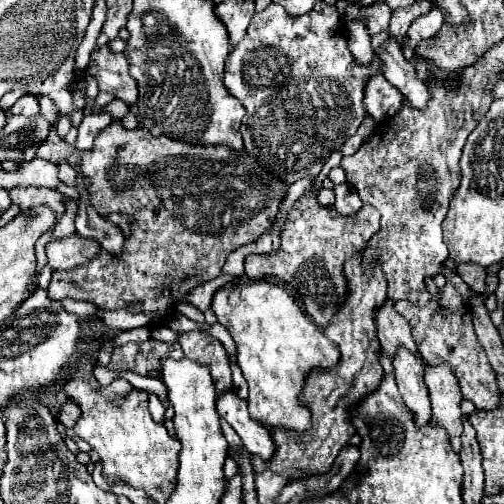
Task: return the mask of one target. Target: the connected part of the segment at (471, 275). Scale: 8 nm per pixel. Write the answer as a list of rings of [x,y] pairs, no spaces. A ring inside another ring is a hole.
[[[457,265],[457,273],[475,293],[485,293],[487,269],[483,269],[481,265]]]

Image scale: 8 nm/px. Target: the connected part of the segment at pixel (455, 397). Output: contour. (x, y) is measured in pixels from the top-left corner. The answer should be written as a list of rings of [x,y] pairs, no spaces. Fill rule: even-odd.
[[[427,365],[425,385],[429,389],[429,401],[433,409],[433,421],[443,425],[449,433],[455,451],[461,449],[461,389],[451,373],[451,365]]]

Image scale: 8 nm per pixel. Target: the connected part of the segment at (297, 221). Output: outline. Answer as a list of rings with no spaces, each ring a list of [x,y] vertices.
[[[307,193],[307,195],[299,197],[293,203],[293,209],[289,211],[289,215],[285,219],[285,225],[283,225],[283,231],[281,231],[279,249],[266,255],[254,253],[247,255],[245,257],[245,275],[249,279],[255,279],[255,281],[267,279],[267,277],[277,277],[277,279],[293,285],[299,291],[299,297],[303,299],[307,315],[313,317],[313,321],[319,327],[327,327],[329,319],[337,313],[337,309],[343,305],[343,301],[347,297],[347,279],[343,277],[343,261],[345,261],[345,257],[351,257],[351,253],[361,251],[377,229],[379,229],[379,211],[375,207],[363,205],[357,215],[345,217],[335,207],[319,205],[315,193]]]

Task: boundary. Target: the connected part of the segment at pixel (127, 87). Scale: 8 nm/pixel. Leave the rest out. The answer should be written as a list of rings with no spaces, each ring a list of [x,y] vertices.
[[[97,47],[87,69],[99,81],[99,91],[117,93],[117,99],[123,99],[127,105],[137,103],[137,83],[129,75],[125,55],[115,55],[109,47]]]

